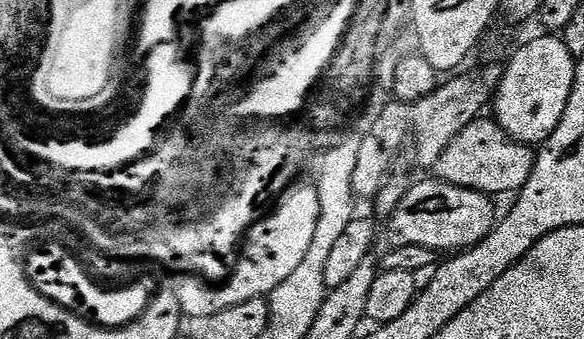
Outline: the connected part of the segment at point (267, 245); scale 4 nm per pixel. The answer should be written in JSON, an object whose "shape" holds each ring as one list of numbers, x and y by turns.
{"shape":[[292,182,280,196,280,201,276,204,276,209,269,214,265,220,260,220,256,225,247,229,242,240,242,247,238,252,235,269,227,280,213,286,209,281,195,274,176,274,171,278,170,291,178,297,178,306,185,317,193,316,197,322,203,322,211,318,214,314,222,314,222,310,230,310,230,306,242,306,242,302,268,298,272,291,282,282,289,278,290,274,302,263,302,258,306,258,306,250,310,250,310,241,314,238,314,230,318,230,318,218,320,217,320,198,318,188,315,183,296,184]]}

